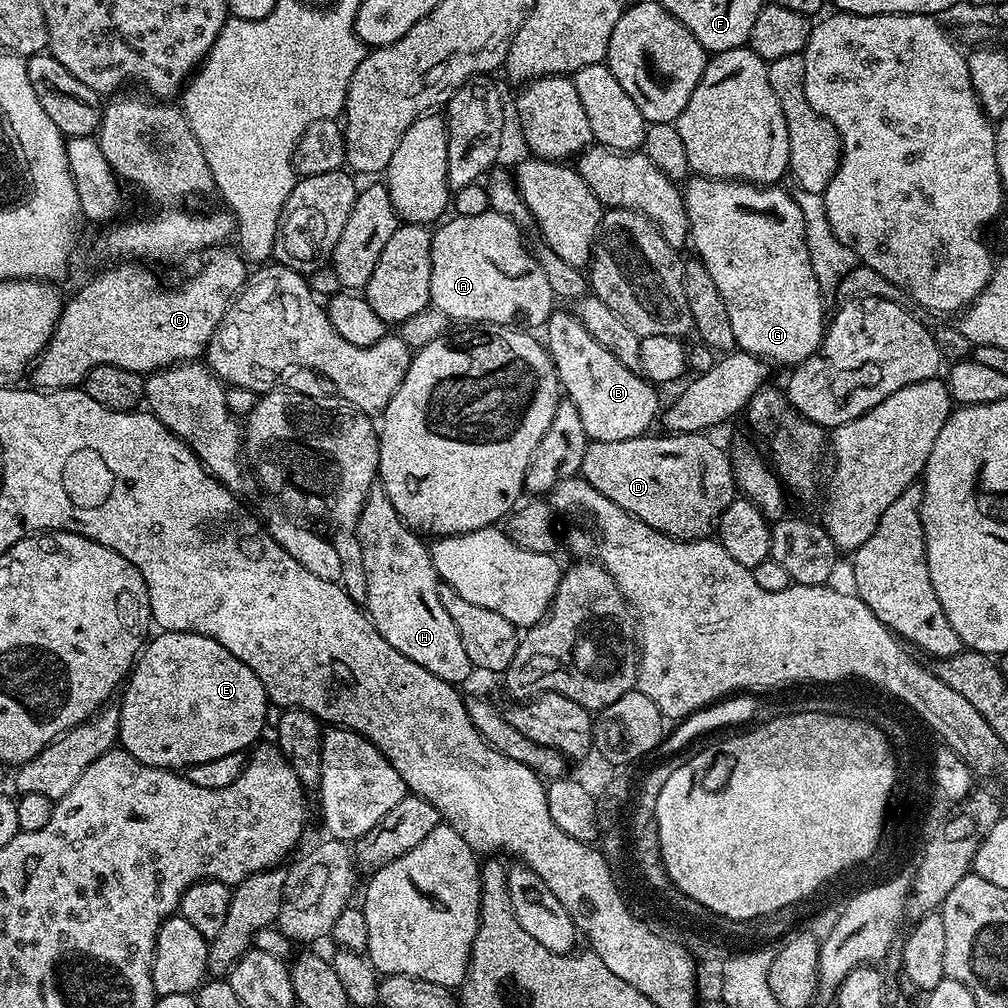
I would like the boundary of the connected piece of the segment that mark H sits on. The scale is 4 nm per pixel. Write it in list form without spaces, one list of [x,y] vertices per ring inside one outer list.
[[[373,487],[368,493],[366,502],[362,506],[360,525],[356,527],[356,535],[359,536],[360,544],[364,548],[366,594],[368,595],[366,611],[378,634],[382,634],[382,638],[386,638],[386,642],[390,642],[390,646],[394,646],[398,654],[406,654],[410,662],[418,662],[422,670],[430,670],[430,674],[442,678],[447,684],[460,686],[468,675],[473,675],[474,669],[470,658],[466,658],[466,650],[462,647],[458,626],[454,626],[454,618],[450,618],[450,614],[446,614],[446,606],[442,606],[440,597],[442,581],[434,570],[429,545],[423,544],[420,541],[423,539],[405,524],[398,510],[394,510],[383,487]]]

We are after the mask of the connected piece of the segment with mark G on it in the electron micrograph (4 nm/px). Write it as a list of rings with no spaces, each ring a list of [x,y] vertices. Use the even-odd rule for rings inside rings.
[[[693,175],[683,185],[682,191],[684,205],[688,207],[688,234],[691,247],[696,247],[695,255],[704,263],[706,270],[710,270],[710,278],[714,278],[714,282],[718,285],[718,294],[722,294],[722,302],[726,302],[726,314],[730,318],[730,326],[734,329],[736,348],[739,351],[748,352],[752,356],[759,356],[761,360],[771,362],[773,365],[776,363],[797,366],[820,349],[826,329],[826,316],[824,318],[826,301],[815,280],[815,272],[811,268],[810,254],[807,252],[806,238],[804,237],[802,212],[798,208],[798,202],[795,201],[793,193],[788,190],[783,192],[782,189],[783,187],[780,186],[746,184],[743,180],[711,180],[709,176]]]

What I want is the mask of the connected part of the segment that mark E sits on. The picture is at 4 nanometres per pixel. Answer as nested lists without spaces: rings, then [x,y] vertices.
[[[161,631],[156,635],[153,635],[145,643],[140,655],[136,657],[136,663],[133,664],[131,673],[122,688],[124,697],[118,701],[120,709],[118,740],[124,751],[130,753],[134,758],[138,758],[138,762],[169,770],[187,770],[192,764],[214,762],[214,758],[223,758],[225,754],[247,753],[263,737],[260,735],[264,732],[264,723],[268,720],[268,708],[270,709],[268,695],[258,678],[258,674],[254,674],[254,670],[250,670],[250,666],[246,666],[246,662],[238,662],[238,658],[234,658],[234,654],[230,654],[230,650],[226,650],[226,646],[218,646],[218,642],[214,642],[214,638],[206,638],[197,632]]]

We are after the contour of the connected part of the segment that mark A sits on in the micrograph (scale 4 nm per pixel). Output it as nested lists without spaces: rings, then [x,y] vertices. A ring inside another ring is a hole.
[[[491,210],[473,214],[470,218],[453,215],[451,219],[445,219],[432,232],[431,307],[442,310],[442,314],[446,314],[449,321],[464,320],[460,322],[471,322],[476,326],[511,325],[515,321],[512,319],[519,312],[524,315],[524,320],[528,324],[547,325],[550,314],[554,311],[550,282],[546,282],[546,274],[542,274],[542,266],[538,266],[538,262],[533,258],[526,240],[524,244],[525,233],[516,223]]]

